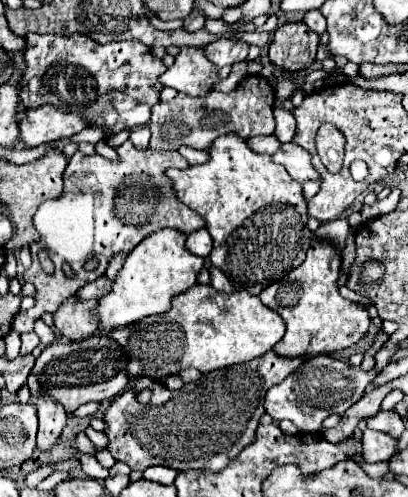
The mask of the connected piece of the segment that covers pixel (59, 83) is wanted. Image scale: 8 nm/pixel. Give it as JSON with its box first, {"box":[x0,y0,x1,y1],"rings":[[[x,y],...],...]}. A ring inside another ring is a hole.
{"box":[22,34,166,134],"rings":[[[26,34],[26,72],[22,76],[22,104],[38,108],[50,104],[62,112],[84,116],[92,126],[106,126],[110,134],[120,130],[134,130],[144,126],[150,118],[150,108],[158,102],[162,84],[158,76],[166,70],[164,62],[156,58],[148,46],[138,40],[98,44],[82,34],[52,36]],[[110,90],[124,90],[138,104],[130,112],[118,114],[110,104]]]}

